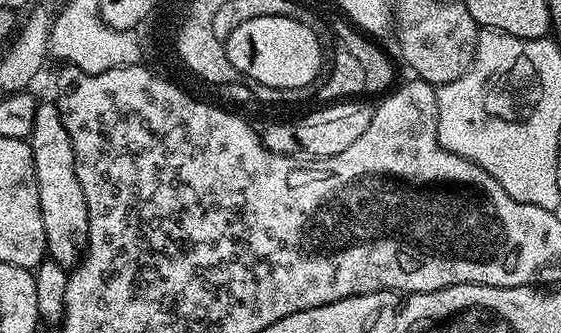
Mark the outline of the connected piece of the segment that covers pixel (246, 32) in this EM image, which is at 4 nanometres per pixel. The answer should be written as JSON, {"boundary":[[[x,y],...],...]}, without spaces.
{"boundary":[[[268,16],[267,18],[251,18],[251,22],[243,22],[239,30],[235,30],[224,40],[226,54],[232,66],[242,76],[250,76],[252,83],[265,87],[297,89],[312,82],[323,63],[321,43],[312,30],[303,26],[303,22],[292,20],[286,16]]]}

